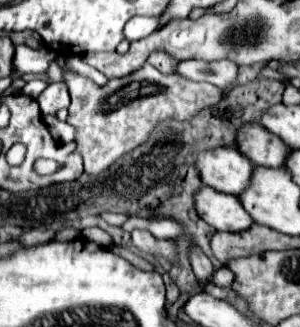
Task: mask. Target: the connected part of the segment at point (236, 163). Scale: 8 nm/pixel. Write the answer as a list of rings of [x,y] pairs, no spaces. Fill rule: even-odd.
[[[214,148],[198,152],[194,166],[204,184],[210,188],[238,196],[250,186],[252,162],[238,152],[238,148]]]

